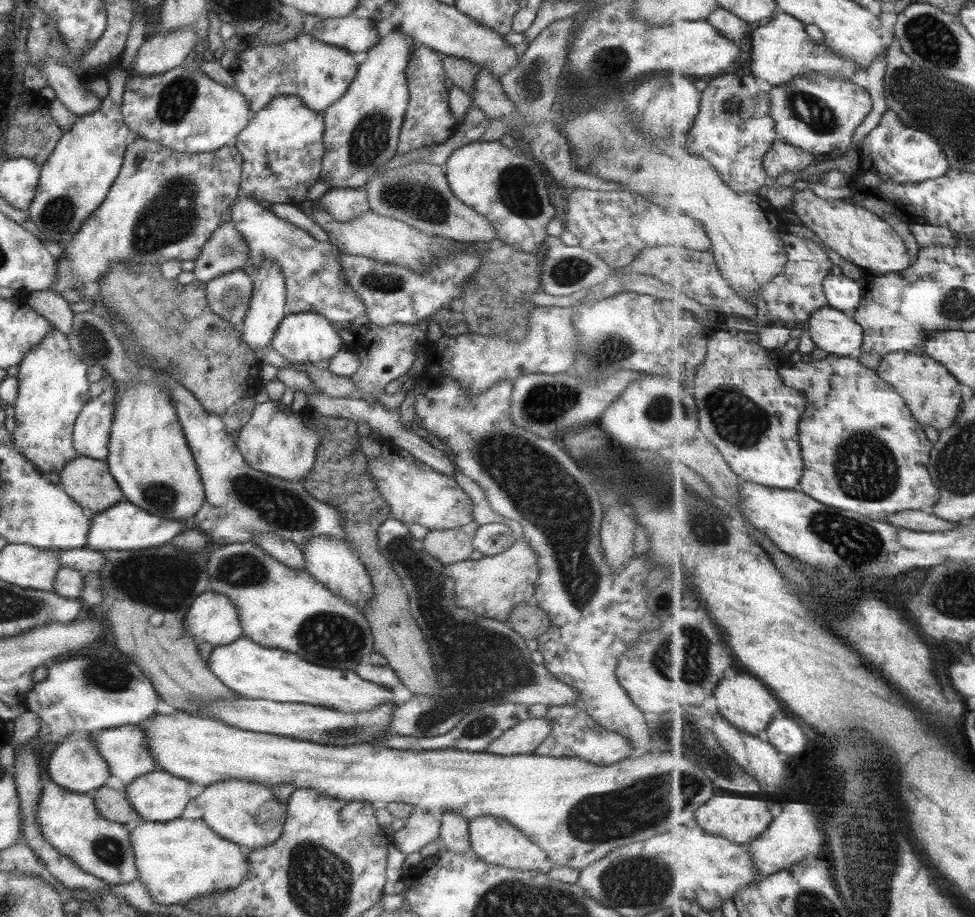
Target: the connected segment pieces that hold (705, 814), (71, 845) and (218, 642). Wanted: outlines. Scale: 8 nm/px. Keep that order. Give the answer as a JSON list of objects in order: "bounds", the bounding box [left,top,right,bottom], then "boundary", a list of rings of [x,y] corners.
[{"bounds":[696,792,773,846],"boundary":[[[722,792],[708,800],[700,809],[696,810],[698,826],[709,835],[727,838],[731,842],[748,846],[760,838],[773,822],[773,814],[769,812],[767,801],[752,798],[743,794]]]},{"bounds":[34,778,137,885],"boundary":[[[43,778],[41,792],[34,810],[34,821],[43,841],[55,853],[71,859],[86,874],[108,885],[125,884],[137,878],[133,853],[129,847],[130,825],[105,820],[96,811],[91,794],[72,793]]]},{"bounds":[182,590,243,646],"boundary":[[[206,590],[191,601],[189,608],[185,611],[182,625],[183,631],[191,637],[195,644],[204,642],[211,646],[223,646],[243,637],[236,607],[226,596],[212,590]]]}]

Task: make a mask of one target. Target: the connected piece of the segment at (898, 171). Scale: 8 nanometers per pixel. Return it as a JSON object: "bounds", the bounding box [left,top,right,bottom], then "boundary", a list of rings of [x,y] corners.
{"bounds":[861,108,952,184],"boundary":[[[889,108],[883,115],[880,125],[870,132],[861,144],[861,151],[871,158],[872,165],[882,179],[901,184],[933,180],[945,176],[952,168],[941,144],[931,134],[917,127],[907,126],[900,114]]]}

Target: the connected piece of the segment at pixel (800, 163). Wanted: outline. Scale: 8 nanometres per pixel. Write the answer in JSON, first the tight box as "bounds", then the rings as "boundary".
{"bounds":[764,139,815,180],"boundary":[[[780,139],[775,142],[772,150],[769,150],[764,158],[765,168],[772,180],[787,172],[805,170],[813,162],[815,162],[815,155],[811,152]]]}

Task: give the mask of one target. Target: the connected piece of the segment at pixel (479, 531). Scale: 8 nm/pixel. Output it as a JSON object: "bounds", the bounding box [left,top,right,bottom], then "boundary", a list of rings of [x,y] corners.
{"bounds":[472,523,514,556],"boundary":[[[503,523],[478,525],[472,536],[472,547],[483,556],[503,552],[514,541],[509,527]]]}

